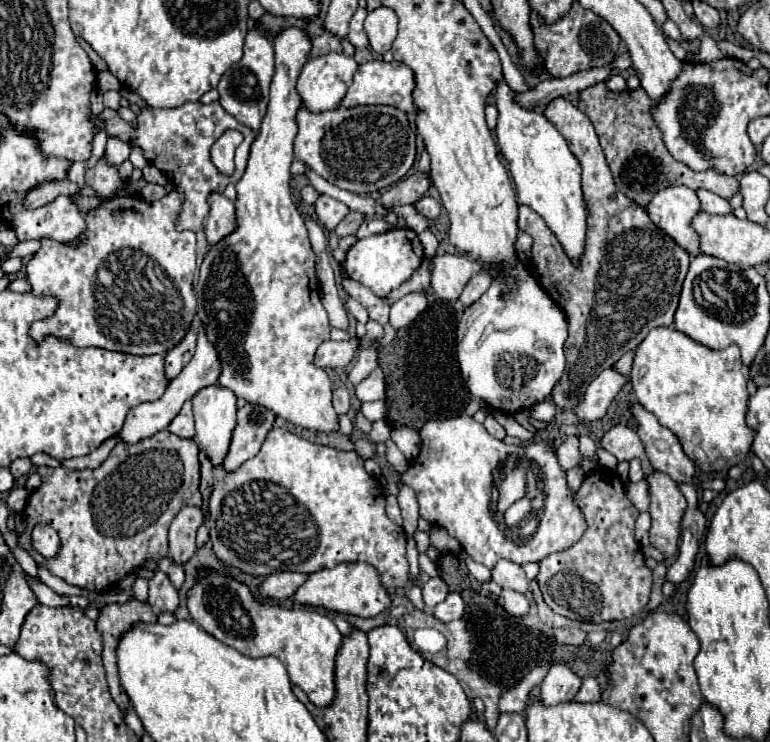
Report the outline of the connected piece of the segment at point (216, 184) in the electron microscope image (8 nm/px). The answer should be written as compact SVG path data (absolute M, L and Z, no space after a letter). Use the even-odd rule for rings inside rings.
M213 101L209 105L205 103L185 103L181 107L175 109L153 109L153 107L145 107L141 109L141 113L137 115L137 127L133 127L131 123L123 121L117 111L105 107L103 113L99 117L95 117L95 131L93 135L99 133L99 125L105 125L107 135L109 137L117 137L125 143L129 143L131 147L141 147L143 149L143 157L155 165L157 169L161 169L161 173L167 175L169 181L173 181L175 189L179 193L183 193L183 205L177 217L177 229L179 231L201 231L203 229L203 221L209 215L209 195L211 193L223 193L225 187L229 183L237 183L245 171L247 165L247 157L249 157L249 147L255 139L255 133L241 125L235 117L231 117L229 113L223 111L223 107L219 105L219 101ZM201 119L211 119L215 129L213 135L203 135L199 133L195 127ZM227 129L237 129L245 135L243 143L237 147L237 163L235 163L235 173L225 177L219 175L215 165L209 159L209 147L213 145L213 141L217 141Z

